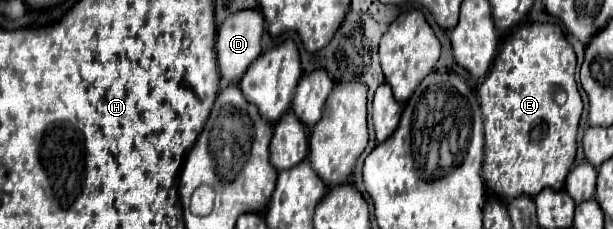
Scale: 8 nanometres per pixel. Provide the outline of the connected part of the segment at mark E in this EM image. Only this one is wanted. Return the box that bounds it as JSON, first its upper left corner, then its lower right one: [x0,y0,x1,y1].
[478,23,584,201]

